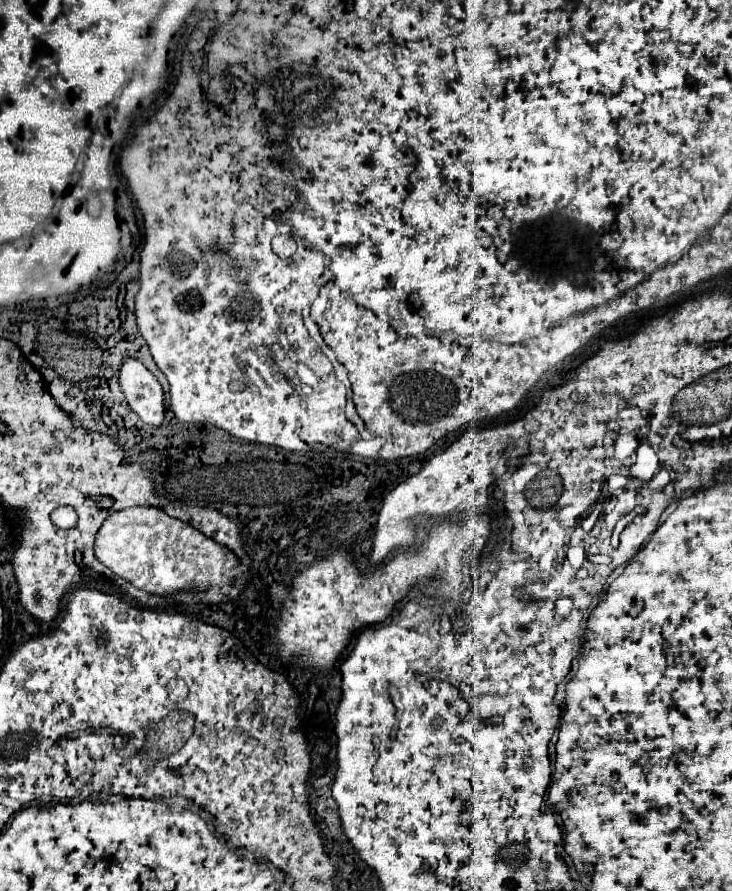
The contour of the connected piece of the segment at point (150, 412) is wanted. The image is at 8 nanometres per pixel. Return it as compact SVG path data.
M126 356L118 372L118 384L130 408L150 426L160 426L164 420L164 390L156 376L136 358Z

